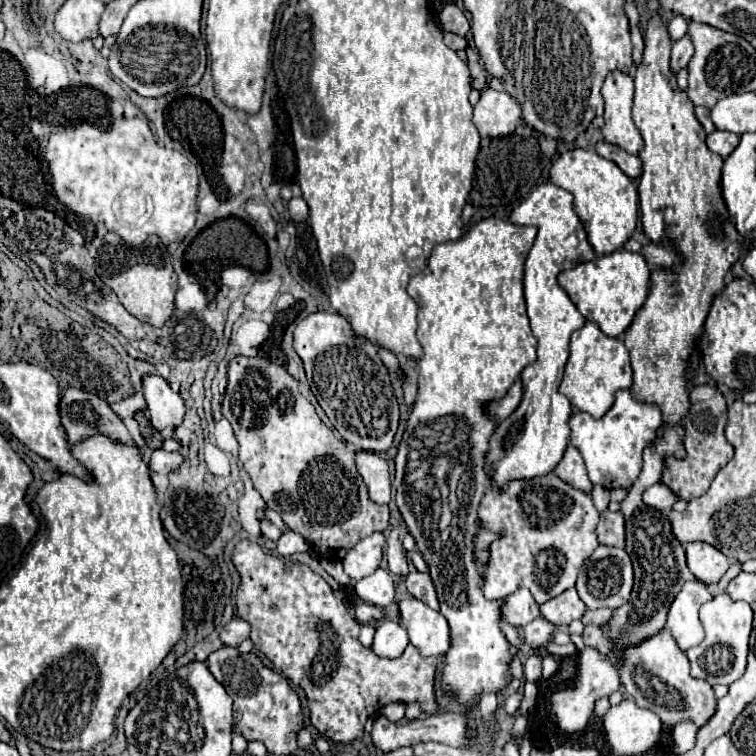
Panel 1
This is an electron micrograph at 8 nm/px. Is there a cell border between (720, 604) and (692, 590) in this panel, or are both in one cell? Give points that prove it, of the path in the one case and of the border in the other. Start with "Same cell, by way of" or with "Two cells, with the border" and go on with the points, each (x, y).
Two cells, with the border (686, 652), (691, 647), (700, 645), (705, 638), (699, 613), (700, 608), (706, 602), (711, 601), (714, 593)

